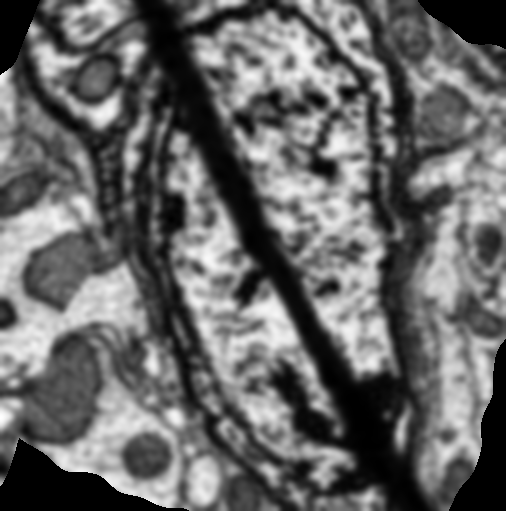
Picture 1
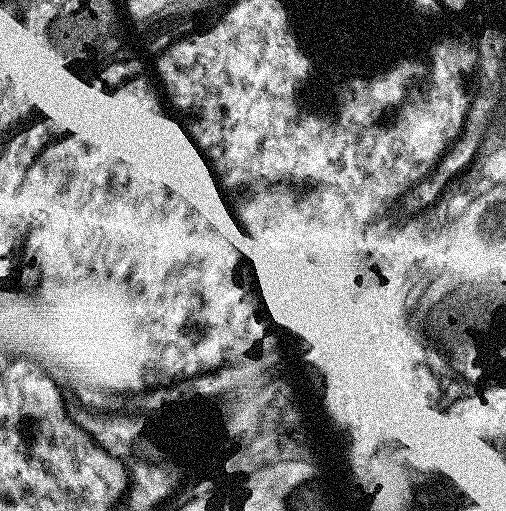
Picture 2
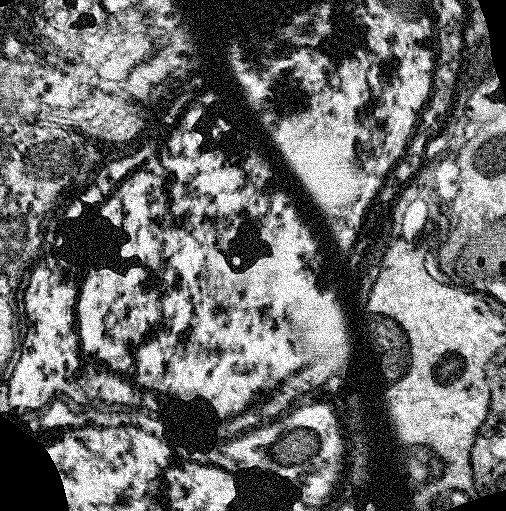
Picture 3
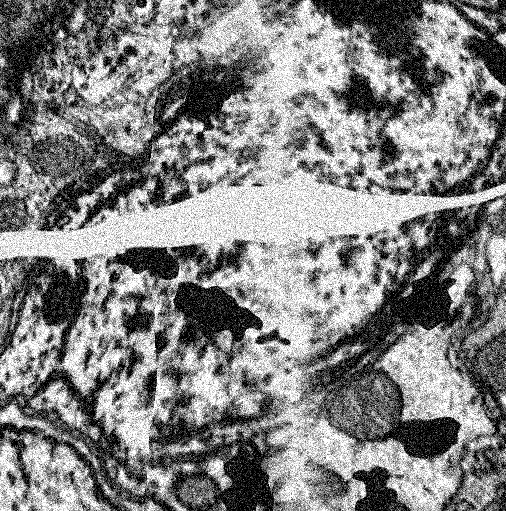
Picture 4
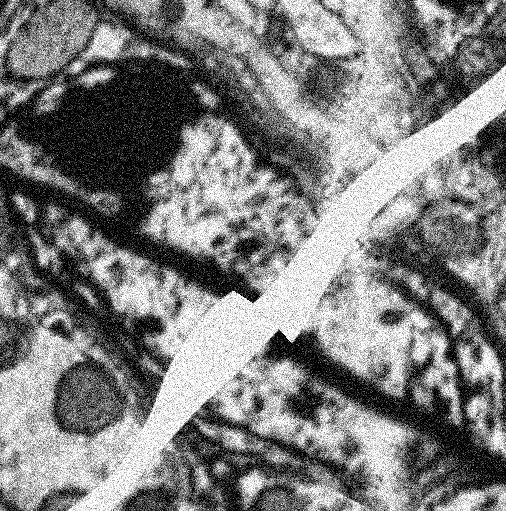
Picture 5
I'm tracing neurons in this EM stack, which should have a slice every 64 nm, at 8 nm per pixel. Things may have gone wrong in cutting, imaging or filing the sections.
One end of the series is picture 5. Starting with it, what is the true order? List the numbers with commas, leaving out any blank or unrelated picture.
5, 2, 1, 3, 4

